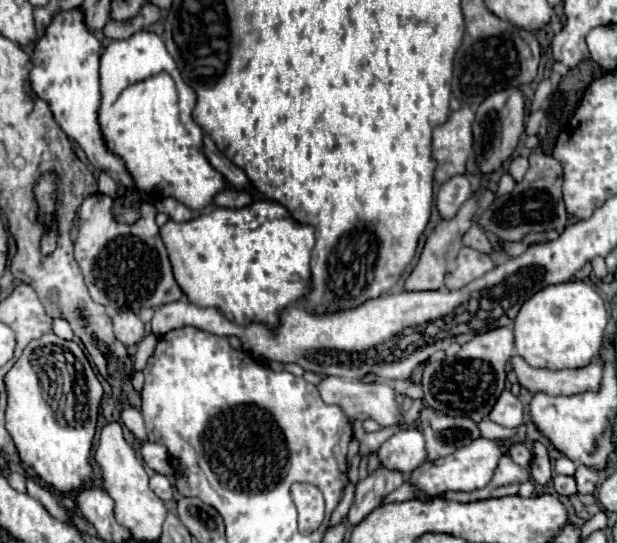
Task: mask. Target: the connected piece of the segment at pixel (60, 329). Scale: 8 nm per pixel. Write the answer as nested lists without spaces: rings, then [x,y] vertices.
[[[56,318],[56,320],[54,320],[52,332],[54,332],[58,338],[62,338],[62,340],[72,340],[72,338],[74,338],[74,334],[70,332],[70,326],[68,326],[66,320],[62,320],[62,318]]]

